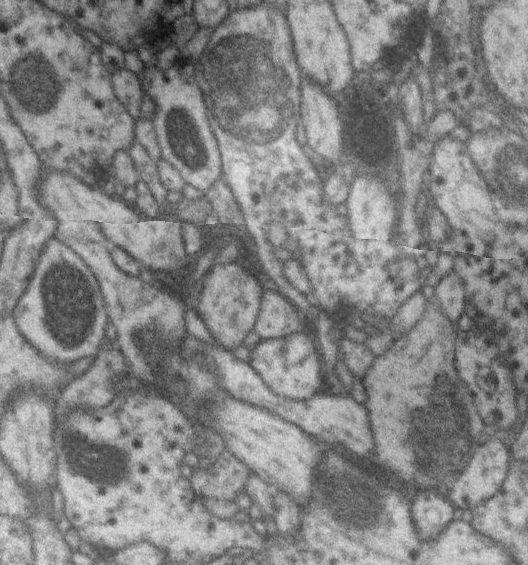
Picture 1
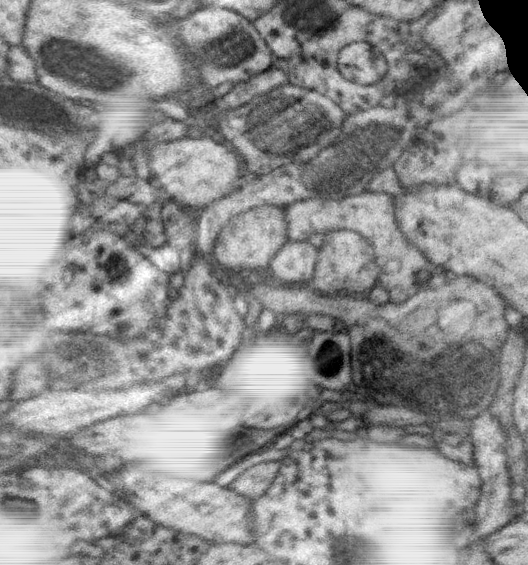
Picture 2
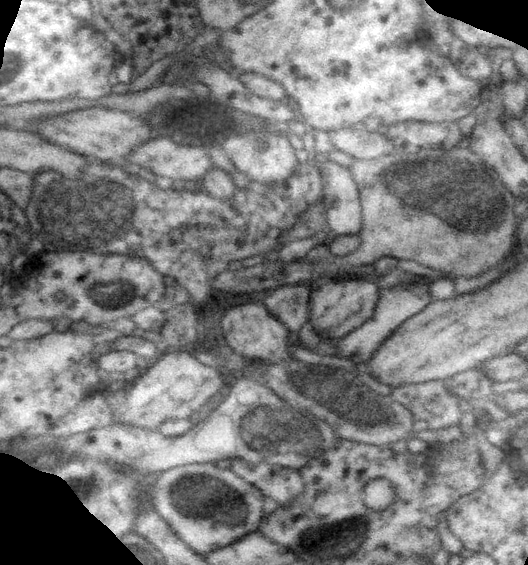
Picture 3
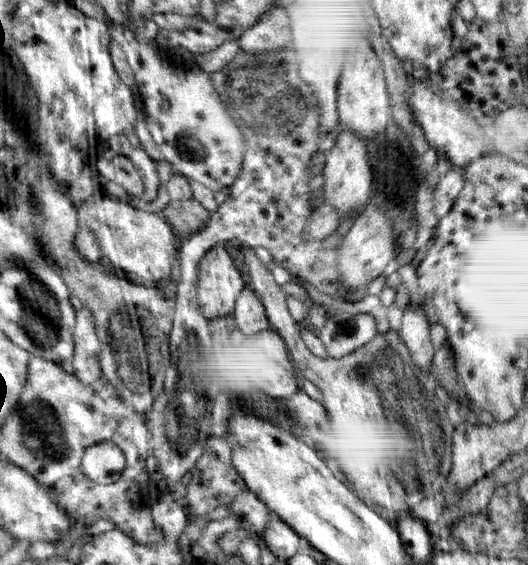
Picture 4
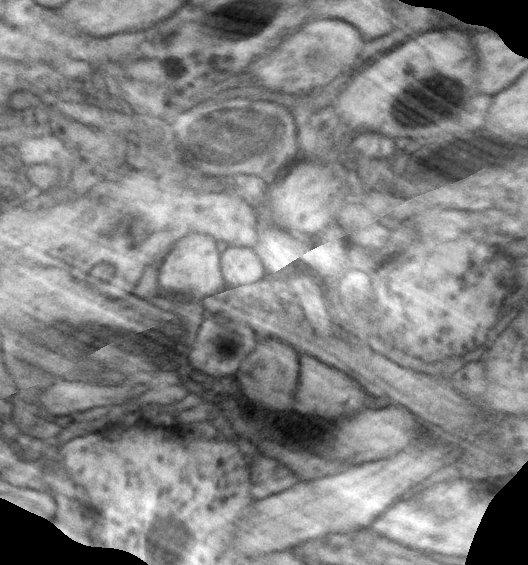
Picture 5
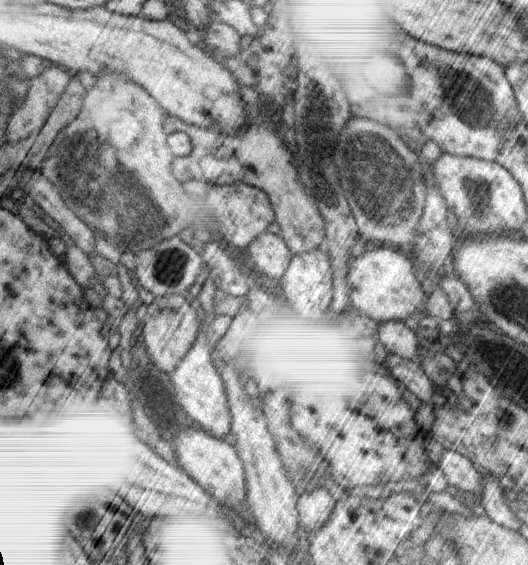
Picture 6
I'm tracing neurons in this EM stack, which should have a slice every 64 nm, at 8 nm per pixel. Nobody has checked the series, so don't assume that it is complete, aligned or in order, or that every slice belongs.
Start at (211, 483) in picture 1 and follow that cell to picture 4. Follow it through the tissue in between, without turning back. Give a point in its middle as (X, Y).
(215, 482)

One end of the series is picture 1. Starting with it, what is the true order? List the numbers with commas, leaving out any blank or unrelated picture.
1, 3, 4, 2, 6, 5

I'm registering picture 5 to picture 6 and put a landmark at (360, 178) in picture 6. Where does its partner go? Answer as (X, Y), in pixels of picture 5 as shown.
(227, 150)

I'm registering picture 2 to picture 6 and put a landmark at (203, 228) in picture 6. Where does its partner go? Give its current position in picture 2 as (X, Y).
(343, 308)

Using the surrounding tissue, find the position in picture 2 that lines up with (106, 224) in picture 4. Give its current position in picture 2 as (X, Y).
(162, 151)

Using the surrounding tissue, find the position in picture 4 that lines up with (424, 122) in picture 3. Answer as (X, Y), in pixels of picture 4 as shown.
(462, 368)

